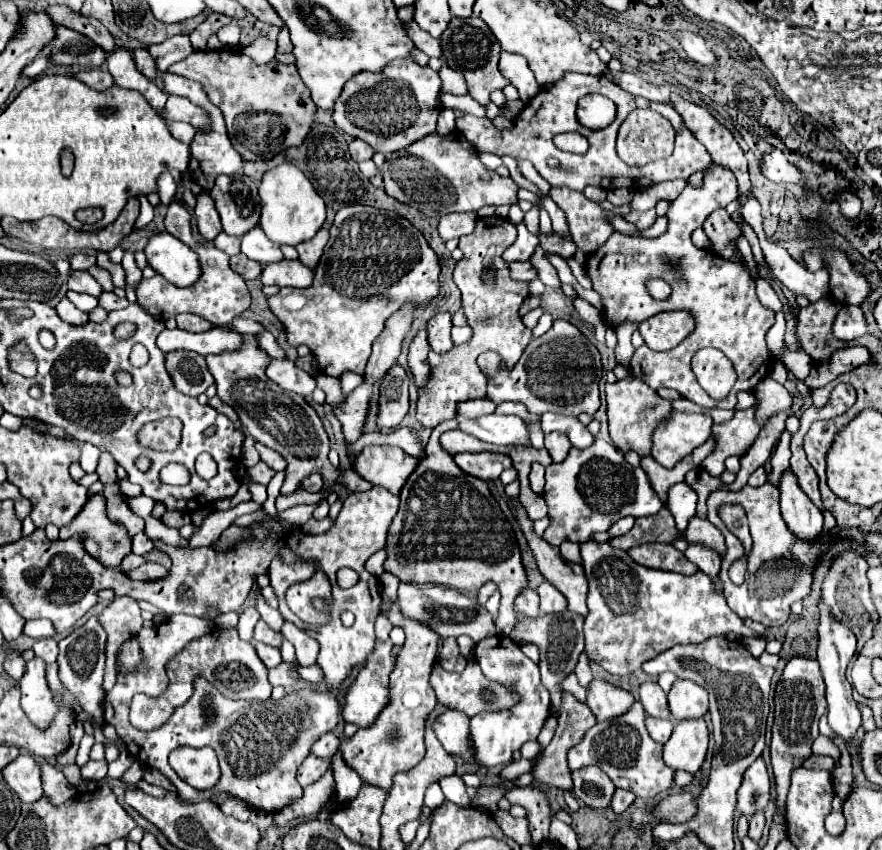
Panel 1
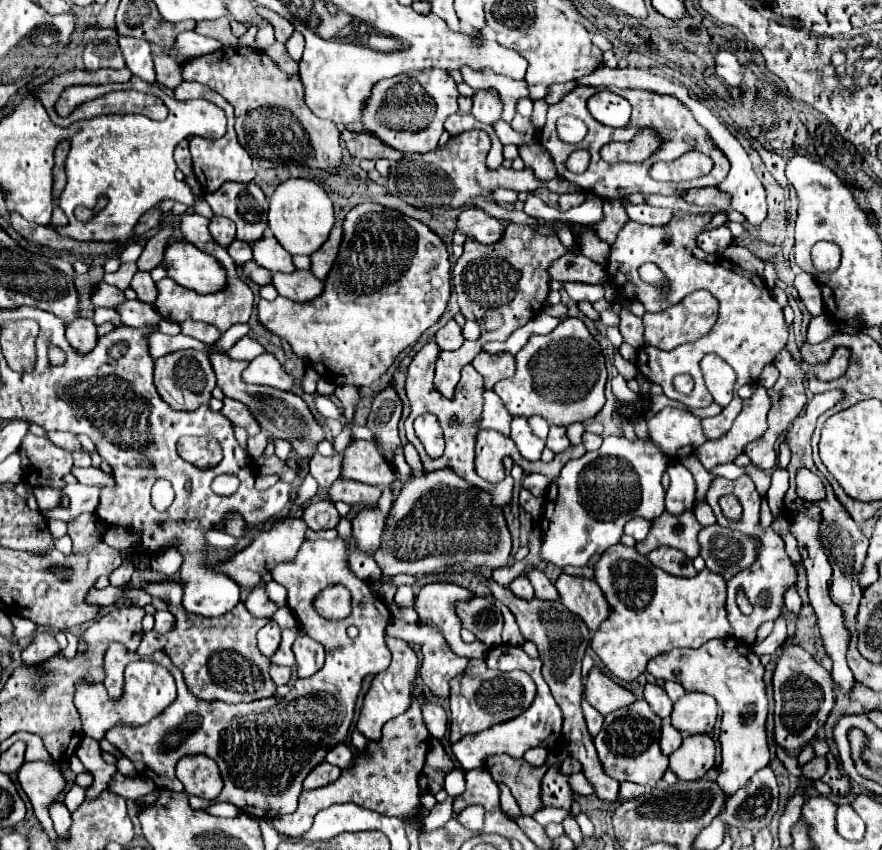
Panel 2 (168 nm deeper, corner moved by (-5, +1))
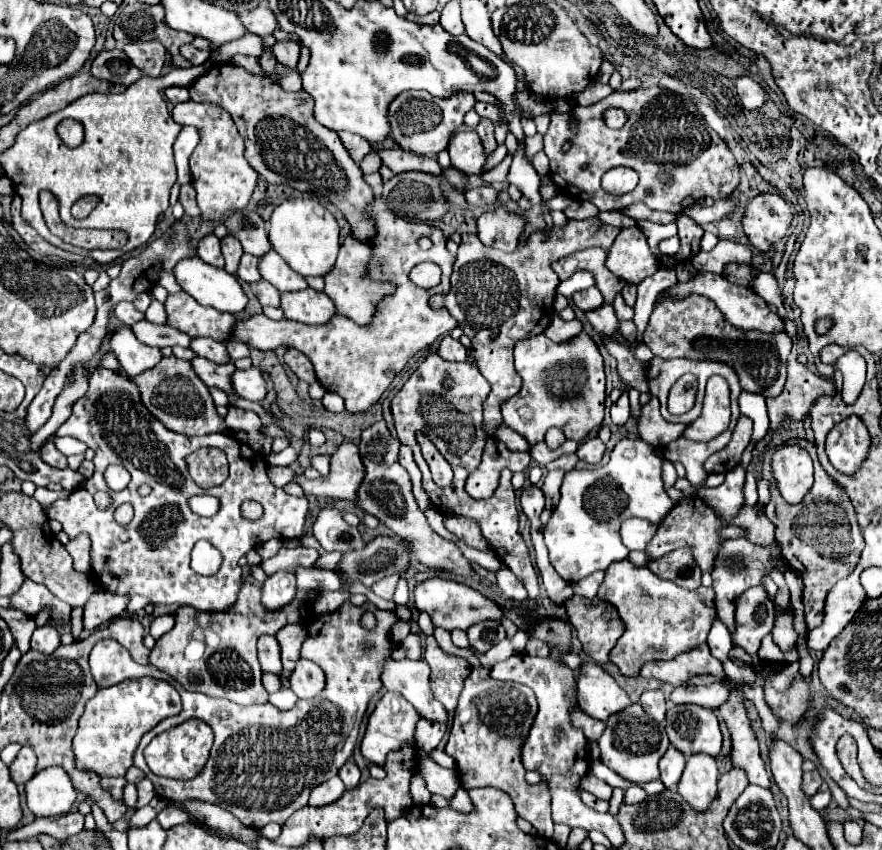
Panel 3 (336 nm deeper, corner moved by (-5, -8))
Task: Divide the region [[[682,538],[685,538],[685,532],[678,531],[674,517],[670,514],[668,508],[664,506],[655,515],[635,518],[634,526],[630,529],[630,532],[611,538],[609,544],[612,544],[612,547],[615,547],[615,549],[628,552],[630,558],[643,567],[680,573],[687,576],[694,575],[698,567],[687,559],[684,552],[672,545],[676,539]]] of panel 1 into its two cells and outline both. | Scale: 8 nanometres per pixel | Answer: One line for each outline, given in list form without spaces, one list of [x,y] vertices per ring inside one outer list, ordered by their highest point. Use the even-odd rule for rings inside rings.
[[[666,506],[655,515],[635,518],[629,533],[611,538],[609,544],[615,549],[628,552],[630,548],[641,544],[672,544],[676,539],[685,538],[685,532],[678,531],[674,517]]]
[[[650,543],[632,547],[628,551],[635,563],[650,569],[694,575],[696,565],[687,559],[686,554],[672,544]]]

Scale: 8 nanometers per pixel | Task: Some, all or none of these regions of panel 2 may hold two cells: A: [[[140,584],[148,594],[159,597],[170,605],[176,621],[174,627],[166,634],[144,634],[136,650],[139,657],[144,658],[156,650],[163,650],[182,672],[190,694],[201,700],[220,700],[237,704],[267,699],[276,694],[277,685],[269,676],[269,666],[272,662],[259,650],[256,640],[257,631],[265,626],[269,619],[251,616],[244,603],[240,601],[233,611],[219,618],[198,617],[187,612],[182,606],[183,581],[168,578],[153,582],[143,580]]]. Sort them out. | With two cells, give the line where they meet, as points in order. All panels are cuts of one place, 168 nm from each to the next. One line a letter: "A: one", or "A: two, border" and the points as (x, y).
A: one

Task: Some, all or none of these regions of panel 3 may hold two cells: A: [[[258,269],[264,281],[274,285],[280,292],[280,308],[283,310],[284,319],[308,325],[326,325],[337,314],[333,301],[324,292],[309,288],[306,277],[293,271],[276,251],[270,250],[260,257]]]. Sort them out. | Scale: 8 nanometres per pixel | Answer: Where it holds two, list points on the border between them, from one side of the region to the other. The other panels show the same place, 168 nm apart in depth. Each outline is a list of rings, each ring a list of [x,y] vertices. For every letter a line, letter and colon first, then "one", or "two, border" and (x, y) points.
A: two, border (308, 288), (285, 291), (280, 294)

